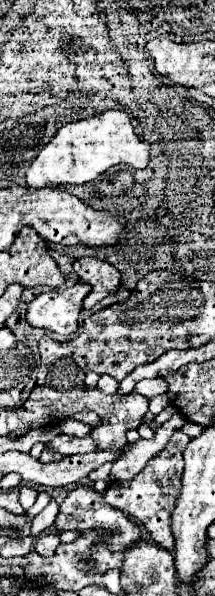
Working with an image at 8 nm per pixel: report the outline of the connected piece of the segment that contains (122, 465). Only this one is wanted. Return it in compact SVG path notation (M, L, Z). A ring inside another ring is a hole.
M177 412L171 416L169 422L165 422L159 430L155 431L151 440L139 440L135 444L127 444L127 450L123 452L123 456L117 462L113 462L111 480L119 482L119 480L135 478L145 468L145 464L167 446L173 432L179 430L185 422L187 418L181 412Z

